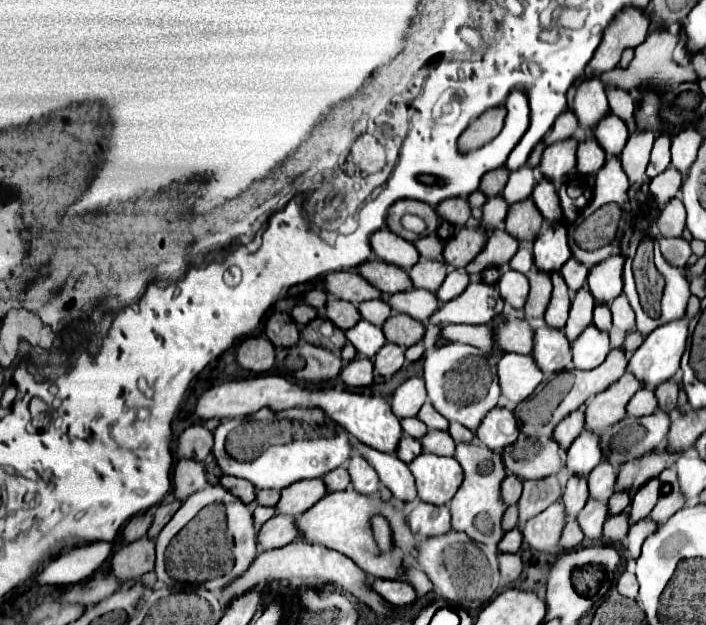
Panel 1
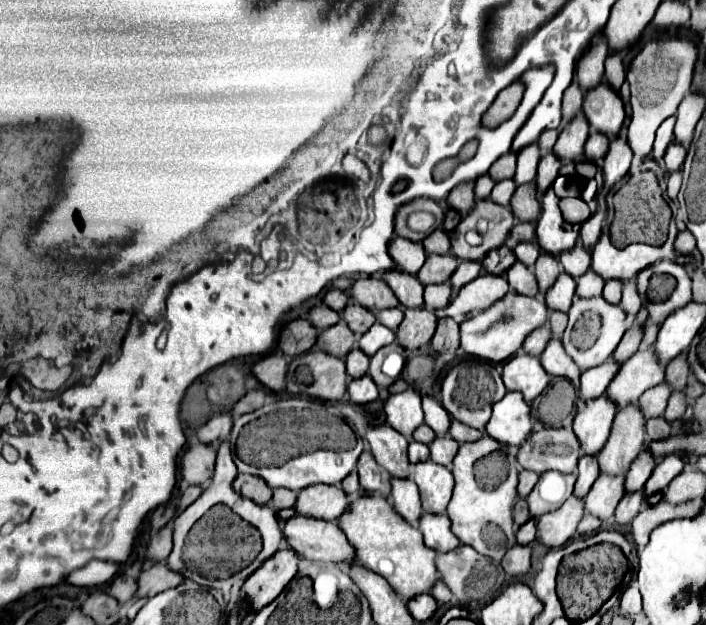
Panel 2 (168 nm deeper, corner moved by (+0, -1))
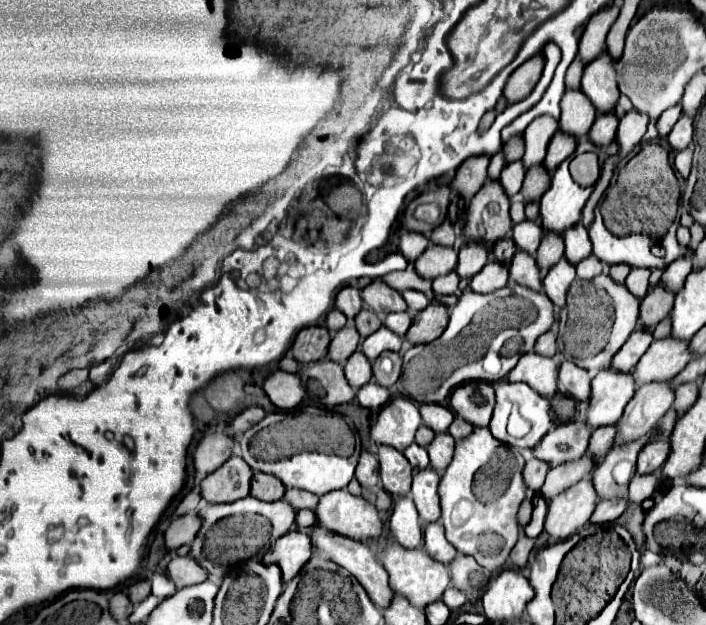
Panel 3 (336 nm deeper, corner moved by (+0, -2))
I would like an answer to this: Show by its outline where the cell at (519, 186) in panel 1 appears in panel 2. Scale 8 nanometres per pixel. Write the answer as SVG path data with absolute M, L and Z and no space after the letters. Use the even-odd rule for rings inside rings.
M538 141L530 143L528 147L518 151L518 167L516 167L516 183L530 183L536 177L536 169L538 169L538 161L540 161L540 147Z

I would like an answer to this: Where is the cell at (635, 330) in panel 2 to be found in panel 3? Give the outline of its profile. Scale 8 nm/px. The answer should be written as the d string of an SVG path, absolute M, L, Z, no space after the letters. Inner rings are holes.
M656 286L654 290L650 290L640 304L640 324L638 324L638 328L640 326L654 328L660 320L664 320L672 310L672 300L674 300L674 294L664 290L662 286Z

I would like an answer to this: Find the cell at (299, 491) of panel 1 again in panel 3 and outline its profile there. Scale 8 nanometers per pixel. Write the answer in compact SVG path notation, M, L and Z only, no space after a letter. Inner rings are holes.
M346 488L320 496L314 514L324 528L354 540L370 542L382 534L376 506L352 496Z

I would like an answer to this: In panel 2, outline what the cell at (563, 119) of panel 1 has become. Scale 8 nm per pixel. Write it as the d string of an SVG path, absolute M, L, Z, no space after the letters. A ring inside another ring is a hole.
M572 83L568 87L568 91L564 93L564 103L562 103L564 119L562 119L562 125L566 125L576 113L582 111L582 101L584 101L584 93L580 91L580 85L578 83Z

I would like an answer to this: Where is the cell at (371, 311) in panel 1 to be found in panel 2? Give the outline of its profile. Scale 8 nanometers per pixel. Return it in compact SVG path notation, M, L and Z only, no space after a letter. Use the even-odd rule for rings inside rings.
M398 307L396 309L384 309L384 311L376 313L376 319L378 319L378 323L382 323L382 325L390 327L392 331L396 331L400 327L402 319L404 319L404 311L398 309Z

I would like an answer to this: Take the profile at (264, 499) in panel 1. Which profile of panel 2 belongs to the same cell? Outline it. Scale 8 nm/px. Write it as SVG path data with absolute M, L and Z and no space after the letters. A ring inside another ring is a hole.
M274 489L274 497L270 501L270 507L286 509L286 507L294 507L294 503L296 503L296 491L290 491L290 489Z

